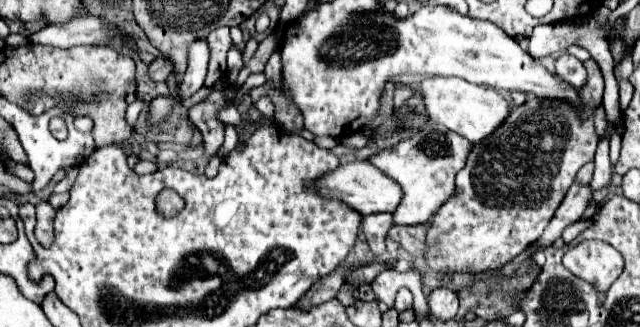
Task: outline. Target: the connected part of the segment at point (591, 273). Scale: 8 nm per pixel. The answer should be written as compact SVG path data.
M583 240L577 246L571 246L563 256L563 264L575 276L599 288L601 294L605 294L623 270L621 254L599 240Z

